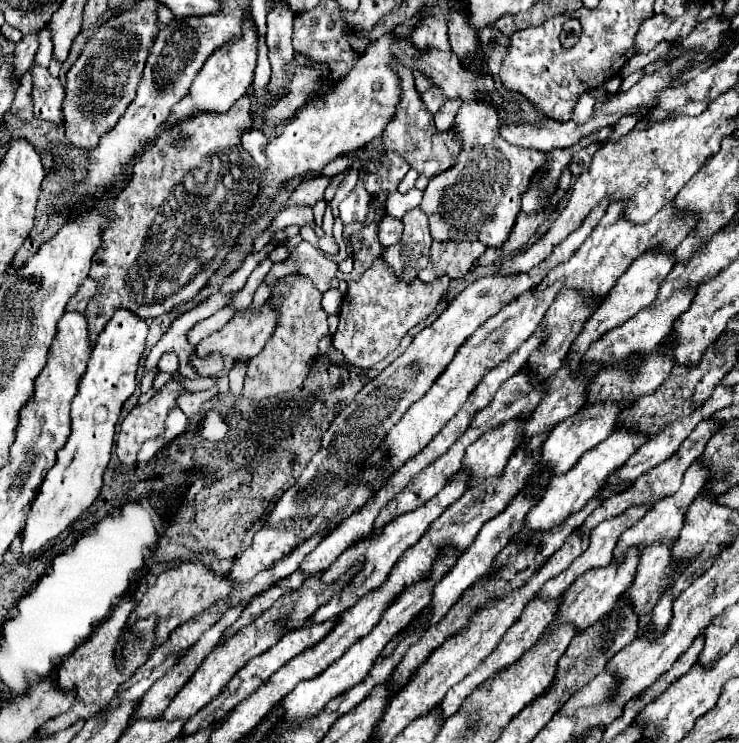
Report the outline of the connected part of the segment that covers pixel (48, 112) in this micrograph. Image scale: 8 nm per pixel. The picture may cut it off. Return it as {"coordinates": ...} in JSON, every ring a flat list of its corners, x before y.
{"coordinates":[[33,68,33,112,37,120,47,120,53,124,63,124,61,102,65,90,59,78,51,78,47,68]]}

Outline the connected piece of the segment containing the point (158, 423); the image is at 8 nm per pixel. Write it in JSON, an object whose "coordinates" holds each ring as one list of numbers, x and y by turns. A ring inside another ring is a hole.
{"coordinates":[[169,380,147,404,135,406,121,426,121,438,117,438,117,456,123,466,133,466,141,444,149,438,165,434,165,420,177,406,177,398,187,392,177,380]]}

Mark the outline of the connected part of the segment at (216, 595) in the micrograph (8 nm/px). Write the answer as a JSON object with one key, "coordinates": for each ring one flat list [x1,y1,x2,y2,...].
{"coordinates":[[183,562,177,568,165,570,163,574,159,574,155,586,151,586,143,600,135,606,135,610,131,612,129,618,129,626,133,626,137,620,141,618,149,618,149,616,157,616,157,626,155,626,155,644,163,644,169,634,185,624,187,620,193,620,195,616,199,616,203,610,215,606,219,600,225,600,229,596,229,592,233,590,233,584,227,582,223,576,213,574,207,566,203,566,201,562]]}

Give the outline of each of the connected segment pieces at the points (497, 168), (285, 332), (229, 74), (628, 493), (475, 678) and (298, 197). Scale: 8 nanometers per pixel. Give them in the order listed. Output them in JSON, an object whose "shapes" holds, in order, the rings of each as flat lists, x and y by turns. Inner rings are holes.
{"shapes":[[[487,102,479,104,463,104,455,118,455,136,461,140,461,152,457,154,457,164,441,172,441,176,433,176,423,192,421,210,429,218,429,228,433,240,481,240,487,246,499,248,519,214,521,194,527,190,527,184,537,168,545,164,545,152,529,150,529,148,511,147,503,136,499,136,499,118,489,108]],[[291,274,285,276,279,286,273,290,273,300,279,308,279,320,277,328,267,340,265,348,251,358,247,366,247,376,245,376,245,388,243,388,243,398,251,400,263,400,269,396,277,396,283,392,289,392,297,388,317,354,317,342,321,336,327,334,327,312,321,308,321,292,313,286,311,278,305,274]],[[247,10,247,20,243,20,243,32,241,32,239,40,231,40,231,44,225,44,223,48,219,48,219,52,215,52,215,56,207,58,207,64,201,68,201,72,193,80,191,92,173,106,171,116,167,118,165,126,173,126,175,122,185,120,199,110,227,112,253,84,257,52,259,52,259,32,257,32,257,24,253,20,253,12]],[[705,420,703,424,699,424,699,426,695,428,695,432,691,432,691,436,681,444,679,452,675,452,675,456,671,456,671,460,667,460,667,464,659,464,659,468,651,468,651,472,645,472,645,474,643,474,635,484,631,484,627,490,623,490,623,492,619,492,619,494,607,498,599,508,595,508,595,512,593,512,591,516,587,516,587,520,585,520,583,526,579,528,581,534,589,534,597,524,601,524,603,520,609,520,609,518,615,518,615,516,623,514,623,512,625,512,627,508,631,508,631,506,643,506,643,504,653,506,653,504,659,502,661,498,675,494,675,492,679,490,679,486,681,486,681,478,683,478,685,470,703,454,703,448,705,448,707,440,709,440,715,432,717,432,717,428,715,428,715,424,713,424,711,420]],[[531,600,531,602,527,604,527,608,523,610,519,622,515,622,515,626,509,628,509,632,503,636,503,640,499,642,499,646,487,656,487,660,485,660,473,674,469,674,463,682,459,682,455,688,451,688,451,690,447,692,447,696,445,696,443,704,441,704,441,708,443,708,443,718,447,718,447,716,451,716,455,710,459,710,459,706,463,704,463,700,465,700,473,690,477,690,477,688,479,688,481,684,485,684,487,680,499,676,499,672,505,672,511,664,515,664,515,662,523,656,523,652,527,652,531,646,535,646,537,640,539,640,539,636,541,636,541,634,545,632,545,628,551,624,557,606,559,606,559,600]],[[329,178,307,180,305,184,301,184,297,190,293,190,289,194,287,208,291,208,291,206,315,206,315,202,319,198,323,198,323,192,325,192,327,184,329,184]]]}

